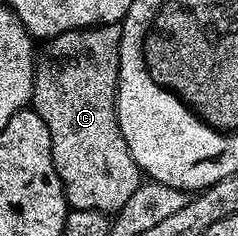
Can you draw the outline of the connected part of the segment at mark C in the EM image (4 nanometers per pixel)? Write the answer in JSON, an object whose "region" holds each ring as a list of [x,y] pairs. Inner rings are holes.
{"region":[[[91,26],[84,30],[66,30],[41,47],[34,64],[32,108],[48,124],[52,140],[52,164],[62,181],[67,207],[76,210],[99,210],[104,215],[128,204],[128,196],[140,185],[140,171],[118,123],[118,73],[122,27]]]}

